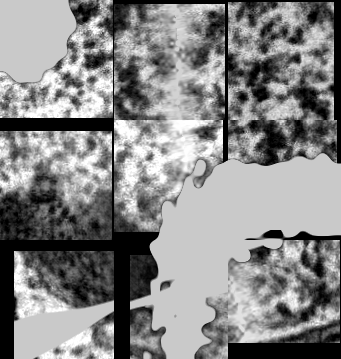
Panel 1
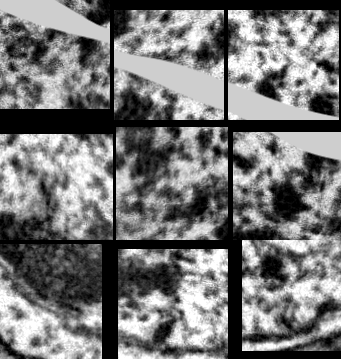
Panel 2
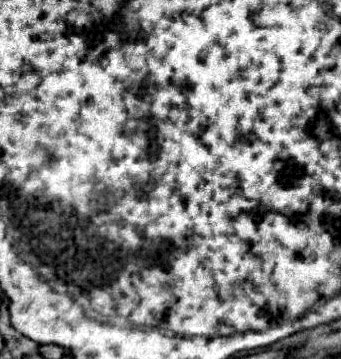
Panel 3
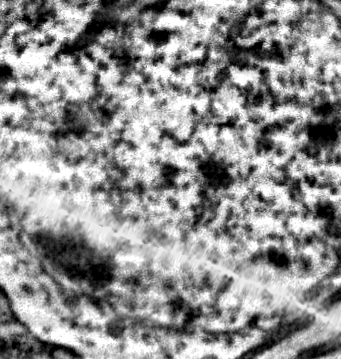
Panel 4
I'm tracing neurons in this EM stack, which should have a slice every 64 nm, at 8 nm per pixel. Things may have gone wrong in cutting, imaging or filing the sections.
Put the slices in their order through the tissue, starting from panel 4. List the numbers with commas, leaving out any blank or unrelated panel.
4, 3, 2, 1

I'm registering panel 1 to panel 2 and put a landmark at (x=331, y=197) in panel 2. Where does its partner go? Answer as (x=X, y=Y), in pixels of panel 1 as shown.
(x=319, y=136)

